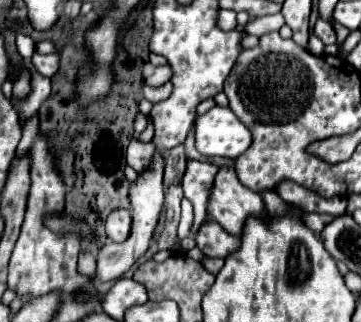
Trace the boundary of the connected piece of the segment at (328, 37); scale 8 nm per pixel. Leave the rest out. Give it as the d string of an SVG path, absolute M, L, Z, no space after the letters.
M319 18L313 32L315 32L315 36L319 36L323 40L323 44L335 44L335 30L333 30L333 26L329 22Z

